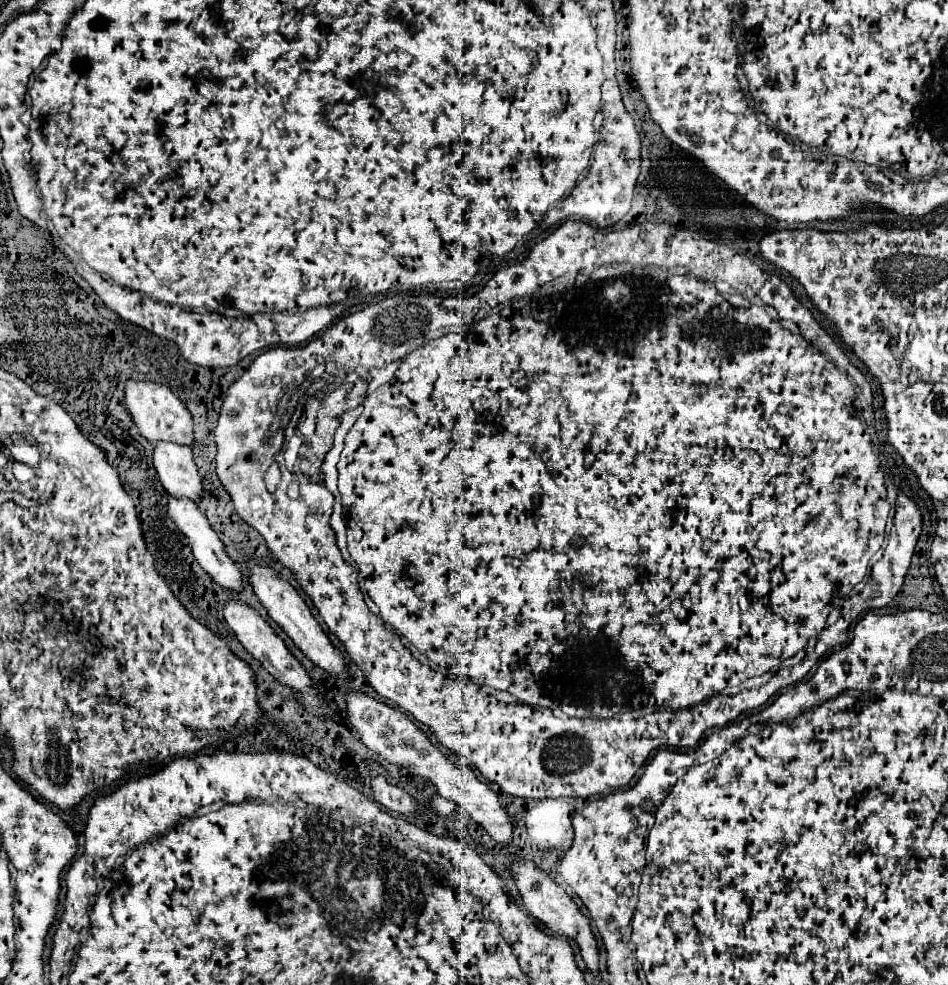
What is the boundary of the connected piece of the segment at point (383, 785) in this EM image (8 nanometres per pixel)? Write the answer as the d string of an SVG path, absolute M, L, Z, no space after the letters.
M376 776L371 781L372 793L375 801L391 811L411 815L417 811L417 803L405 789L389 783L383 776Z

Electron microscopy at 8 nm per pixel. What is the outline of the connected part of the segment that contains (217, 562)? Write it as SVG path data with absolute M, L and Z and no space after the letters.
M167 495L167 513L169 513L169 517L175 521L177 529L189 539L189 545L191 545L193 555L195 555L195 559L199 561L199 565L201 565L221 587L231 589L233 593L239 593L239 591L241 591L241 573L239 573L239 569L235 567L235 563L227 557L221 539L219 539L217 533L211 529L207 517L197 509L197 503L191 501L191 499L187 499L187 497L171 497L171 495Z

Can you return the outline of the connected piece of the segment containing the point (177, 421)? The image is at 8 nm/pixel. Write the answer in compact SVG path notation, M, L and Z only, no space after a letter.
M141 379L125 381L125 405L131 413L139 433L157 443L157 441L175 441L183 445L193 445L193 421L191 413L183 405L183 401L175 395L175 391L161 383L145 383Z

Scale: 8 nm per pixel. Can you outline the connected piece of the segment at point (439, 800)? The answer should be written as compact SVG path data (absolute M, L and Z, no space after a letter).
M435 795L433 801L431 801L431 807L433 807L433 811L435 811L437 815L449 815L449 813L453 813L455 803L451 803L451 801L447 801L447 799Z

